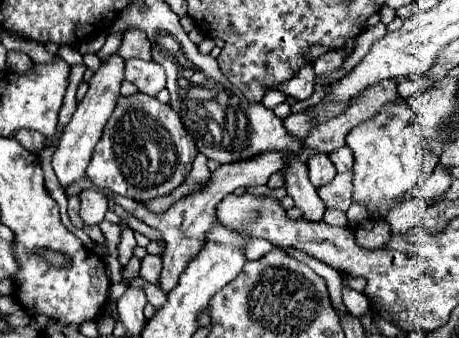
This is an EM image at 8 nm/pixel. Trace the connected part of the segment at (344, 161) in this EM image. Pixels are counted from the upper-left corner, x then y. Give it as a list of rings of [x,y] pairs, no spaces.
[[[347,146],[335,150],[329,154],[331,162],[335,164],[337,172],[347,172],[347,170],[353,170],[353,156],[351,156],[351,150]]]

